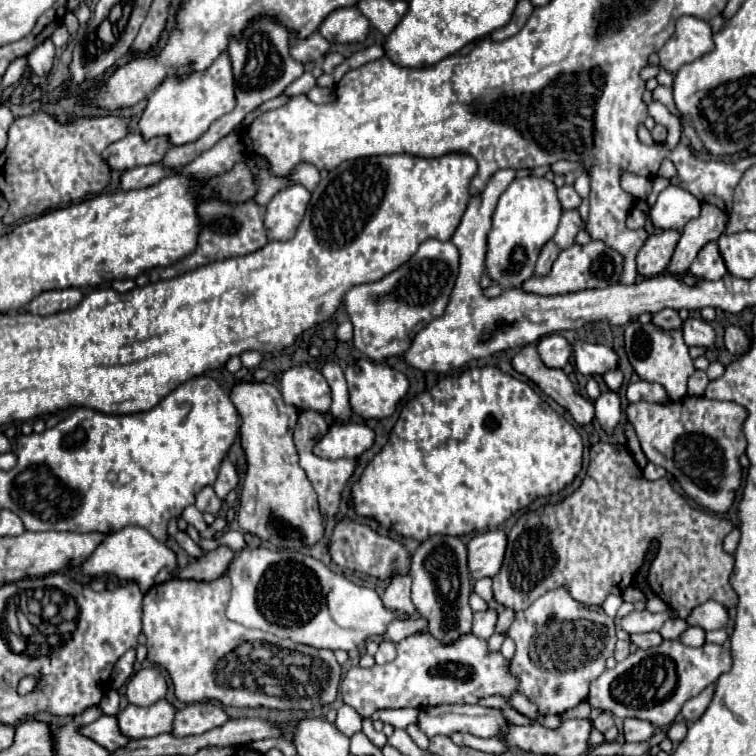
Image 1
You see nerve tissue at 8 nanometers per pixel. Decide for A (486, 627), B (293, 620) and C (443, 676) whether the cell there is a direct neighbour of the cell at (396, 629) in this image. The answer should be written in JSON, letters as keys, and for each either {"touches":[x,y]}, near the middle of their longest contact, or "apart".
{"A":"apart","B":{"touches":[388,626]},"C":{"touches":[410,635]}}

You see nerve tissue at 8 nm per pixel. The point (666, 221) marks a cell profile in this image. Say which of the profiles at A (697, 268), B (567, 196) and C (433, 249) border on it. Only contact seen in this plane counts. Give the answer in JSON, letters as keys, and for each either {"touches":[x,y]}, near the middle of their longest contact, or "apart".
{"A":"apart","B":"apart","C":"apart"}

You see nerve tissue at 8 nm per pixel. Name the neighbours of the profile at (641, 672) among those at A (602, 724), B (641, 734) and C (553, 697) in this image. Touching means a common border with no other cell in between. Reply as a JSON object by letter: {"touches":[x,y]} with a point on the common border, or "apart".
{"A":{"touches":[608,711]},"B":{"touches":[642,719]},"C":{"touches":[590,684]}}

